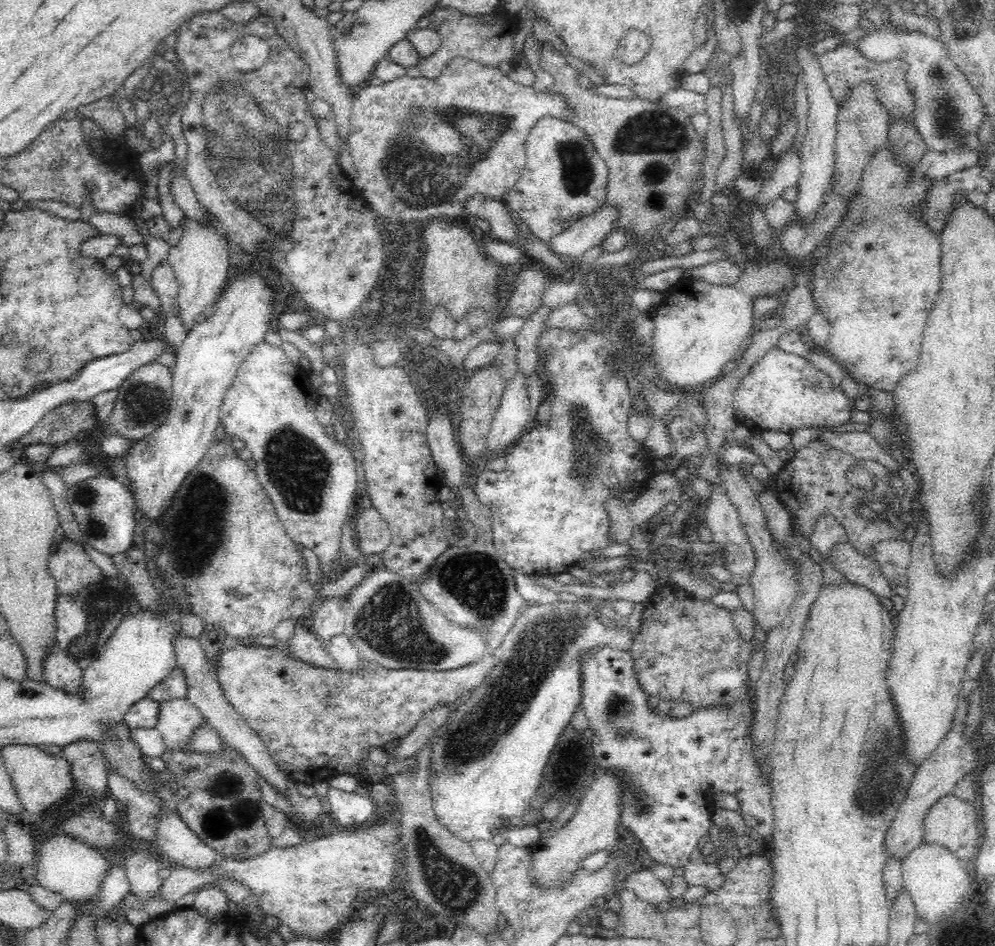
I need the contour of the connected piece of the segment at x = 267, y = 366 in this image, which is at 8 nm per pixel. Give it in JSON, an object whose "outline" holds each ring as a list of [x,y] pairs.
{"outline":[[[264,342],[254,350],[237,368],[236,377],[225,394],[219,411],[219,420],[229,438],[245,442],[252,453],[251,463],[260,486],[266,491],[274,505],[280,522],[290,538],[298,546],[310,548],[319,560],[320,576],[323,580],[336,581],[343,575],[338,560],[343,558],[340,548],[342,526],[351,522],[356,492],[356,459],[348,447],[335,440],[330,430],[320,425],[314,415],[318,395],[308,384],[303,368],[294,365],[280,348]]]}

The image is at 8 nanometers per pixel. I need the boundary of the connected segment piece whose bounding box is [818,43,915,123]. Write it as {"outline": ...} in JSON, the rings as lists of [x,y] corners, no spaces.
{"outline":[[[843,43],[821,54],[818,59],[821,71],[839,108],[854,86],[869,81],[874,90],[877,90],[878,100],[885,107],[890,123],[896,123],[896,120],[907,122],[906,120],[913,116],[915,96],[909,91],[908,80],[905,80],[909,64],[901,58],[892,58],[888,62],[874,62],[866,58],[852,43]]]}

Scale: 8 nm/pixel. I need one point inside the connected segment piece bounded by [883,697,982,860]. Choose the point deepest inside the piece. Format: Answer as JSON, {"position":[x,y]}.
{"position":[955,757]}

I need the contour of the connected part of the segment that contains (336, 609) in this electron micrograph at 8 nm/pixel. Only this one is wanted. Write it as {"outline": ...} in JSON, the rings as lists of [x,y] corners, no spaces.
{"outline":[[[326,597],[322,606],[314,612],[310,612],[313,625],[310,630],[320,640],[328,640],[332,636],[338,636],[344,632],[345,613],[342,608],[344,597]]]}

